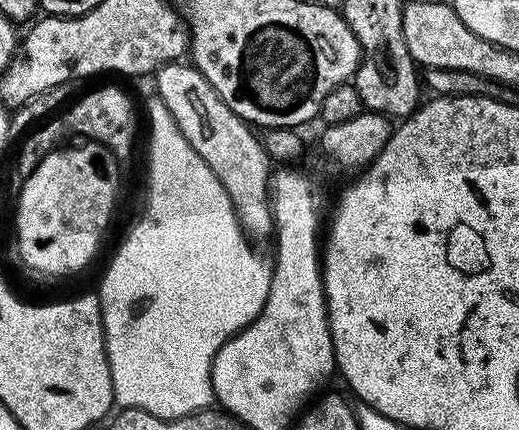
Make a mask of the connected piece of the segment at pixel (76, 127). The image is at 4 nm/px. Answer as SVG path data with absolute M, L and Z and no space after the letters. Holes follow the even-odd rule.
M106 85L103 89L94 89L74 101L63 113L46 121L35 133L30 133L22 141L18 149L19 178L25 179L36 171L41 161L53 149L65 146L71 139L96 141L103 145L119 162L125 163L134 153L134 144L138 141L138 117L134 114L134 101L122 89L114 85ZM69 137L74 137L70 138ZM67 140L67 141L66 141Z

